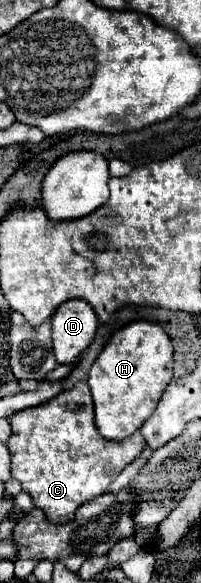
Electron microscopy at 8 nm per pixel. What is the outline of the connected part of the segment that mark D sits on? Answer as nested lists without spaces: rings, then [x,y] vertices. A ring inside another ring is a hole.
[[[80,298],[58,306],[52,316],[54,356],[60,364],[74,362],[82,350],[90,346],[98,328],[98,318],[92,306]]]

